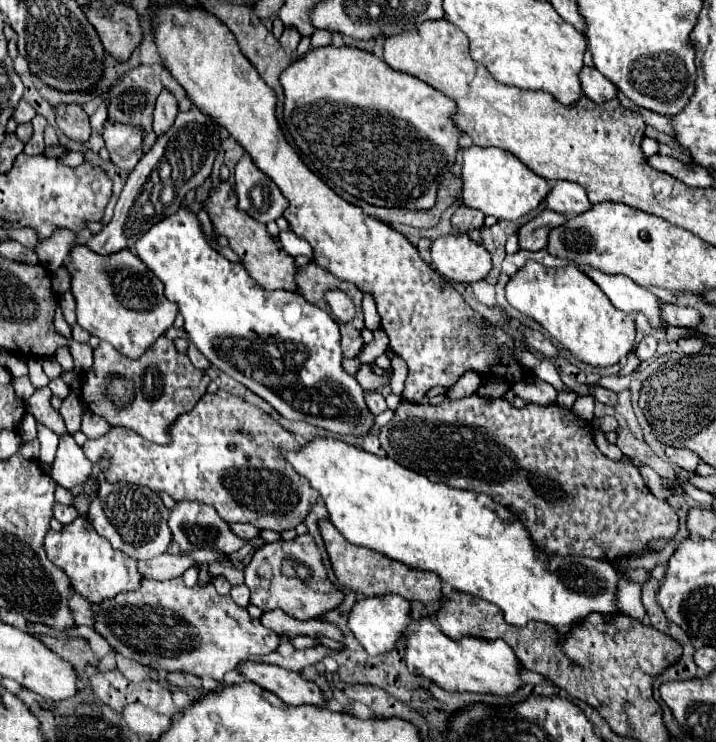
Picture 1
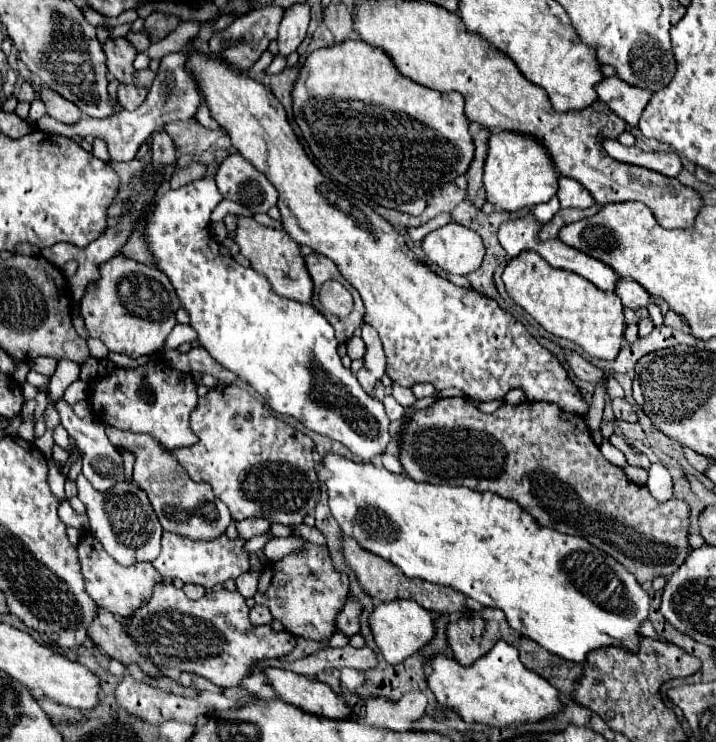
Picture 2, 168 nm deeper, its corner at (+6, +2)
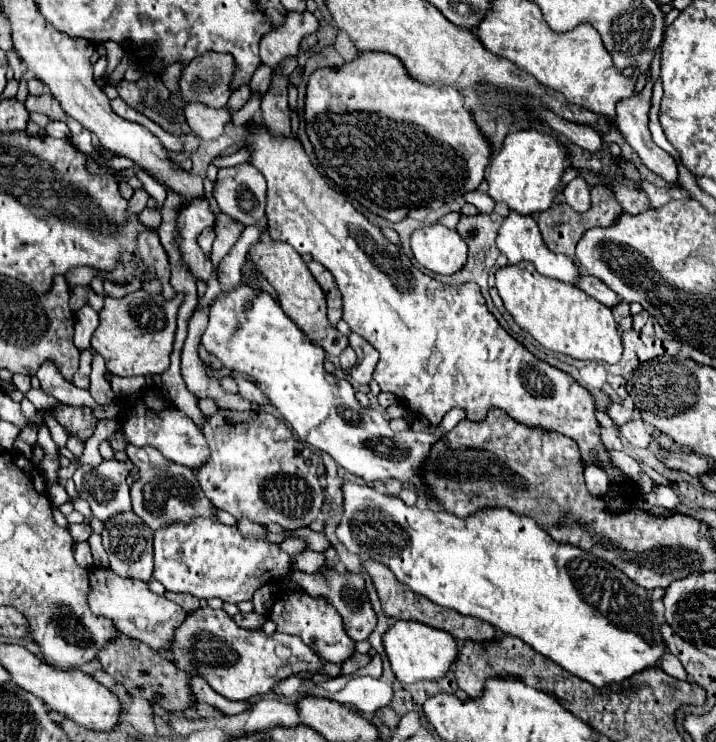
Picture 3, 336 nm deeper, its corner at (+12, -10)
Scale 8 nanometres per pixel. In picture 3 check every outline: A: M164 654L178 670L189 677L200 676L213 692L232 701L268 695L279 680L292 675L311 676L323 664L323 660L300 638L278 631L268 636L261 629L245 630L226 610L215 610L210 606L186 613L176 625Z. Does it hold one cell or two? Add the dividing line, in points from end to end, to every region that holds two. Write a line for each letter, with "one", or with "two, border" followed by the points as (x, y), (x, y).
A: one

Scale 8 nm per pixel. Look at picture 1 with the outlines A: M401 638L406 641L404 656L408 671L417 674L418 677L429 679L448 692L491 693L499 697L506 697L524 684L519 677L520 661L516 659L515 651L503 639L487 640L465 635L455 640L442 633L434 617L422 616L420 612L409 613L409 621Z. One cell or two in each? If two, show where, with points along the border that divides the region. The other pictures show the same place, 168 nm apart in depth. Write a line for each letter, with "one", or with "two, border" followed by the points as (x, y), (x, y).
A: one

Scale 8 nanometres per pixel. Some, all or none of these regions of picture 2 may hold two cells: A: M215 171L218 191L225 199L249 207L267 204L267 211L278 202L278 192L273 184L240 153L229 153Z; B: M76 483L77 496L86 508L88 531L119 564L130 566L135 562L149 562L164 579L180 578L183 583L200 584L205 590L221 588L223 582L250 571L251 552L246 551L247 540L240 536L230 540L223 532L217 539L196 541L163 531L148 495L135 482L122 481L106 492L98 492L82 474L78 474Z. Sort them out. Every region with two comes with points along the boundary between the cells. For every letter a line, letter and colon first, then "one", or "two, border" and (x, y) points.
A: one
B: two, border (163, 531), (160, 536), (160, 550), (151, 563)

